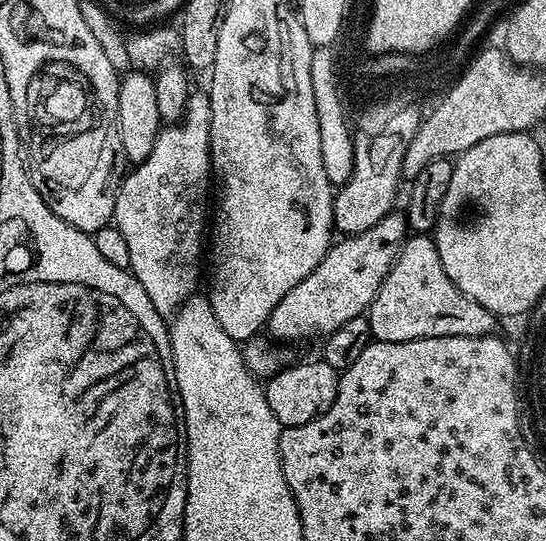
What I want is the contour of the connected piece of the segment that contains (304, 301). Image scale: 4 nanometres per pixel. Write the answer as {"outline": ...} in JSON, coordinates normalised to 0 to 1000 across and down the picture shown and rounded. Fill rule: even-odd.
{"outline":[[[736,392],[703,399],[703,407],[658,433],[621,438],[593,481],[586,481],[586,488],[579,488],[579,495],[571,495],[571,503],[564,503],[564,510],[527,540],[505,569],[498,569],[498,584],[485,601],[493,623],[511,625],[516,632],[546,632],[551,625],[588,627],[615,614],[623,599],[665,586],[676,575],[689,540],[696,540],[696,525],[703,525],[703,510],[711,510],[745,438],[747,412]]]}

